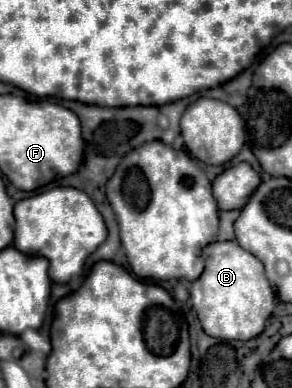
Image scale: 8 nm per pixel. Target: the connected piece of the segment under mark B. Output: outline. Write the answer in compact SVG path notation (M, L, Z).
M235 241L211 243L209 247L205 247L203 259L205 259L205 271L191 285L191 305L205 333L219 341L249 341L257 337L265 329L265 321L271 317L273 307L275 307L275 293L265 277L263 263L255 255L245 251L241 245L237 245Z

